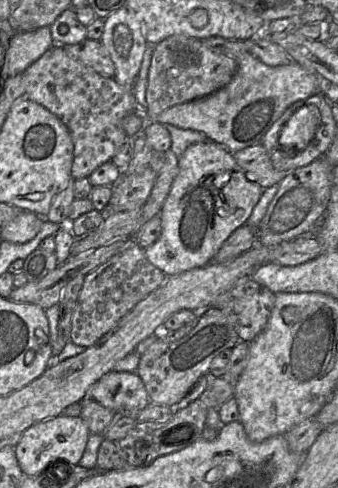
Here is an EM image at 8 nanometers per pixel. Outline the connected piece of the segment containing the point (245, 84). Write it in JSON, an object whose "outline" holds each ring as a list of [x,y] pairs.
{"outline":[[[246,52],[237,58],[238,68],[232,80],[215,93],[172,106],[157,122],[203,132],[230,153],[260,143],[272,124],[293,103],[320,93],[316,77],[298,63],[269,66]]]}

